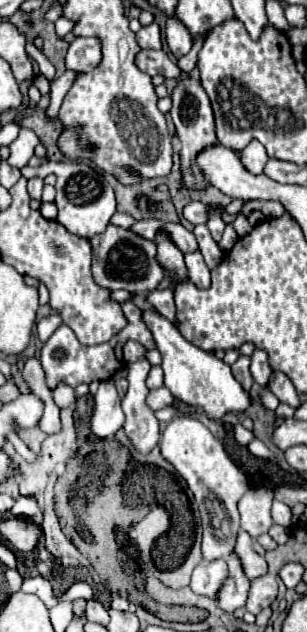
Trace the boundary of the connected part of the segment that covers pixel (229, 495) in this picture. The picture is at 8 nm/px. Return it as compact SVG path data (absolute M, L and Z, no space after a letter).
M174 416L160 436L162 456L178 470L192 490L202 514L202 554L204 560L216 560L232 554L238 534L238 500L248 490L244 472L226 454L222 442L194 416Z

